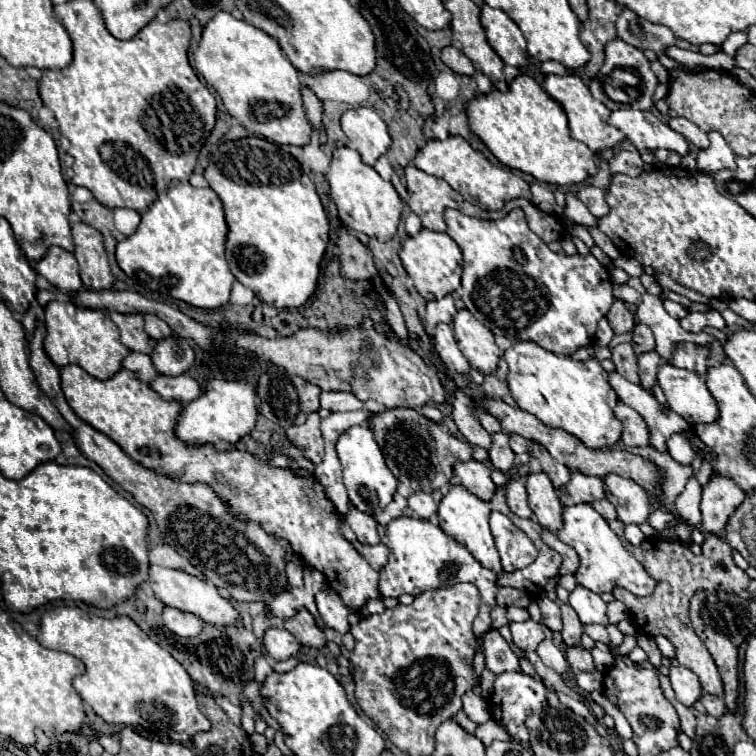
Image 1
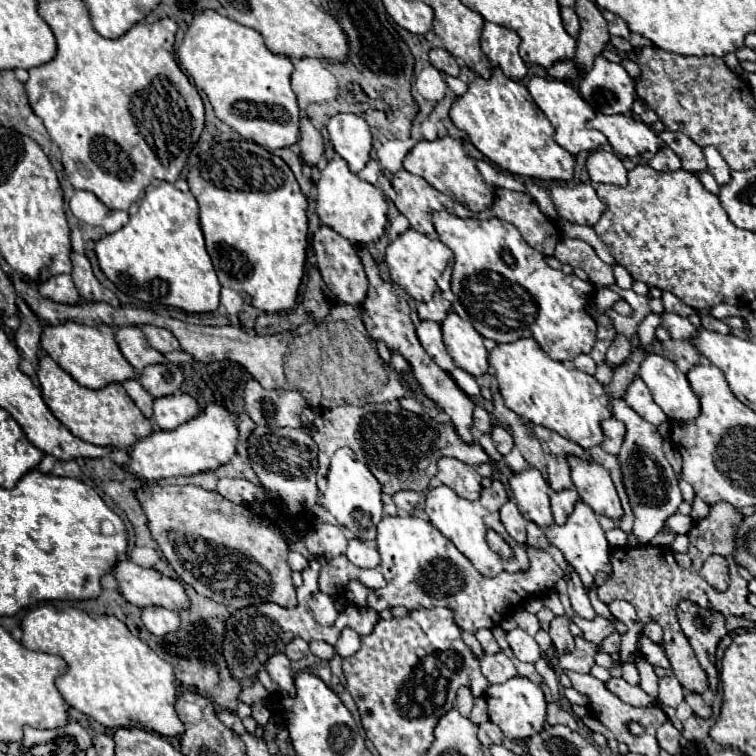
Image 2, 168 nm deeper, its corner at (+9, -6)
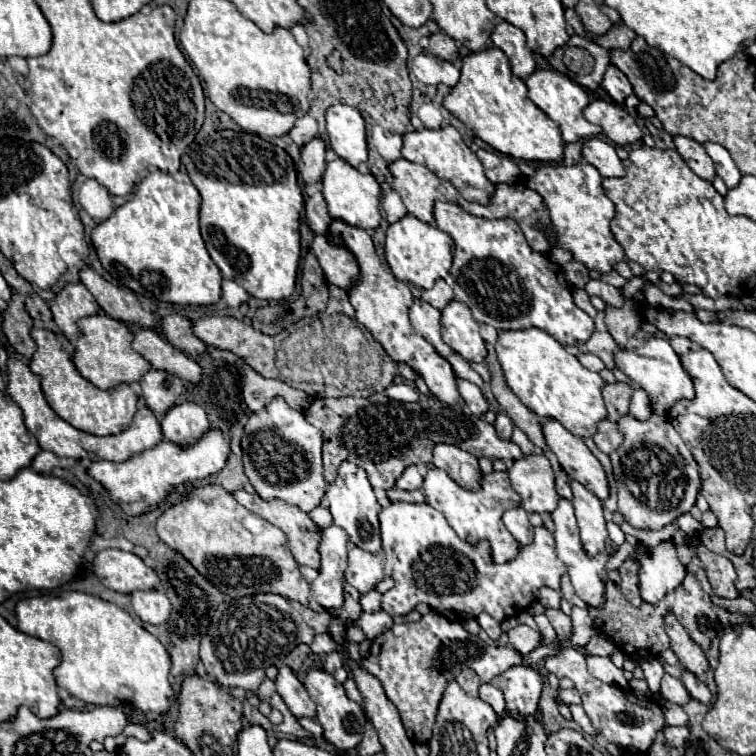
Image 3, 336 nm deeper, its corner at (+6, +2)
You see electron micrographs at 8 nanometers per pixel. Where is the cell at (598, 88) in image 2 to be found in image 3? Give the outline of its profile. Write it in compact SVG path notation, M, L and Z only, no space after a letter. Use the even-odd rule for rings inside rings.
M608 66L606 74L604 74L604 82L602 82L602 90L606 90L606 94L616 100L618 104L624 104L624 98L632 94L632 86L628 82L628 78L616 68L616 66Z

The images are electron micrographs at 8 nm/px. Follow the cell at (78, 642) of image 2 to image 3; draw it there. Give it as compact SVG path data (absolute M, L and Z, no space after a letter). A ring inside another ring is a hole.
M62 592L58 596L32 596L16 604L18 630L52 642L62 652L60 666L54 668L56 684L86 704L130 704L142 712L168 712L174 702L174 690L168 682L170 656L156 636L146 632L120 606L84 592Z

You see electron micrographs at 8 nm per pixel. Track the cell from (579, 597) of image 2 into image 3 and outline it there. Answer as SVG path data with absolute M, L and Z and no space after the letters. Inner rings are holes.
M560 500L558 508L552 514L552 520L556 524L554 530L554 540L556 540L556 554L558 558L566 564L568 568L568 576L572 580L572 586L576 590L576 594L590 606L600 606L604 602L604 566L608 562L608 554L596 554L596 556L588 556L586 550L582 548L580 536L578 536L578 526L576 526L576 518L574 518L574 508L570 500Z

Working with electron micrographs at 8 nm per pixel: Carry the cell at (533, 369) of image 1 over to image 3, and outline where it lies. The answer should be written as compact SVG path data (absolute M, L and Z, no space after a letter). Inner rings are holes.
M540 328L500 332L496 340L496 354L504 370L506 384L532 412L542 418L558 420L574 436L594 436L598 422L606 418L602 398L606 382L598 372L584 368L574 354L566 352L562 344Z

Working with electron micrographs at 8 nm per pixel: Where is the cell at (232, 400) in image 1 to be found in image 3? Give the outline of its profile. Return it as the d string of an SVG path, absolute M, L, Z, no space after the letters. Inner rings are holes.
M210 430L190 448L180 448L168 440L162 440L154 448L132 456L128 462L120 464L106 460L92 462L88 466L88 474L106 488L108 496L128 516L140 516L142 512L156 510L176 486L192 484L196 480L204 480L206 476L220 472L226 464L228 454L230 454L228 438L220 430Z

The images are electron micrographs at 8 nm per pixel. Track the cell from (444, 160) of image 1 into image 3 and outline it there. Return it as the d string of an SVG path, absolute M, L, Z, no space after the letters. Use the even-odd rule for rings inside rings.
M446 126L446 128L438 128L438 130L416 130L416 132L408 132L402 136L404 144L402 144L402 158L422 164L426 168L430 168L438 178L448 180L454 184L454 188L470 202L476 204L488 204L490 198L494 196L496 184L492 184L486 176L484 176L484 168L480 164L480 160L476 158L476 154L470 152L470 148L464 144L460 132L454 126Z

